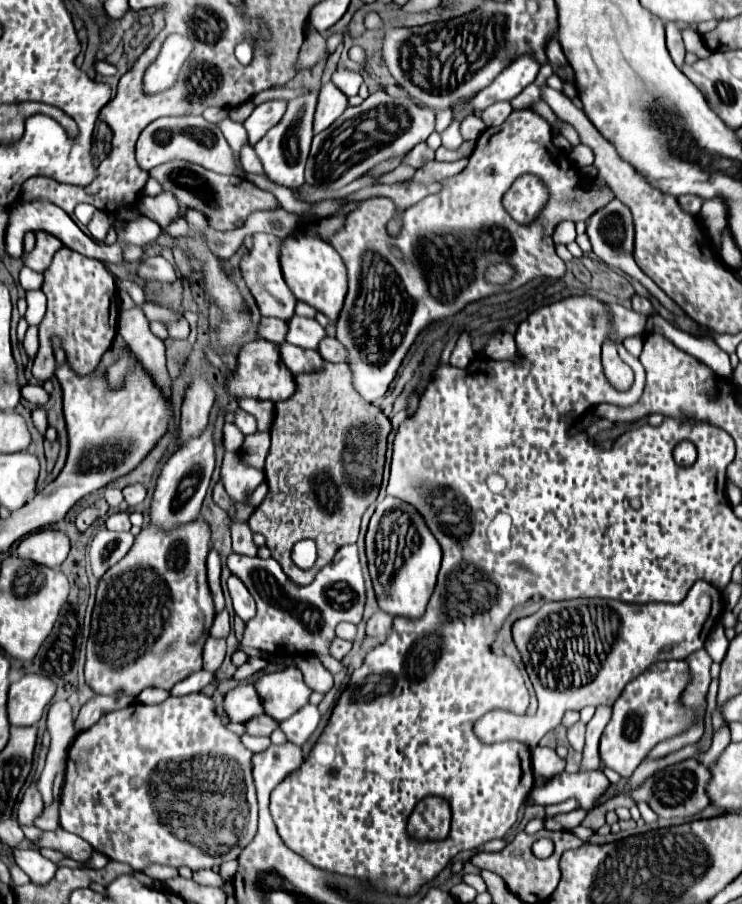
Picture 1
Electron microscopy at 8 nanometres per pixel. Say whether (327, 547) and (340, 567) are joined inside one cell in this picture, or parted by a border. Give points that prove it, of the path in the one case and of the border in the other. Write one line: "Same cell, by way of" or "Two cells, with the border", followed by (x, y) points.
Two cells, with the border (272, 558), (280, 563), (284, 573), (296, 585), (306, 586), (310, 585), (316, 578), (316, 575), (332, 562), (336, 553), (344, 545), (356, 544)

